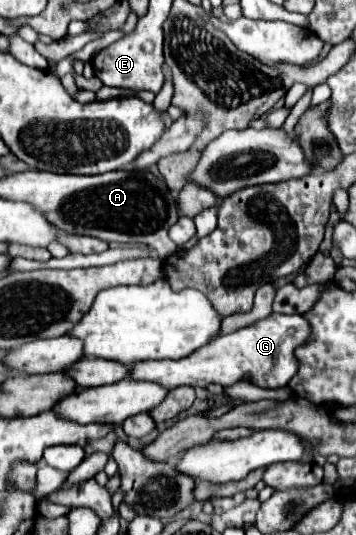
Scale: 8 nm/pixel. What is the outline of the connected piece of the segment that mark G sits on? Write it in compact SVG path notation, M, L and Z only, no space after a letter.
M271 314L265 320L259 320L247 328L241 328L233 334L225 334L215 338L209 346L197 350L189 358L181 360L157 360L157 362L139 362L133 366L133 380L151 380L167 388L177 386L209 386L221 384L229 388L237 382L251 382L259 388L283 388L297 374L299 362L295 356L295 348L311 342L311 324L299 316L287 314Z

